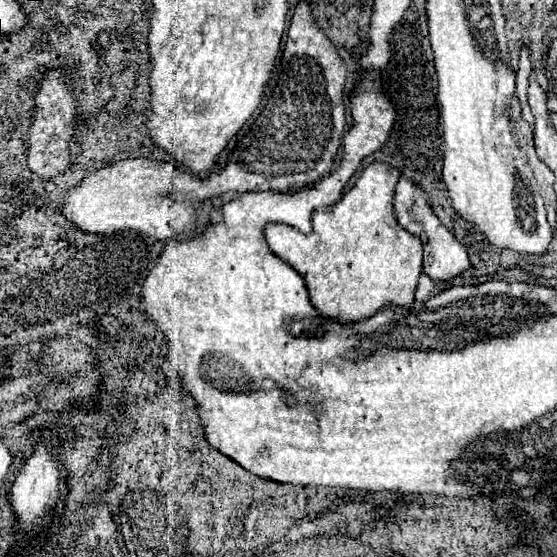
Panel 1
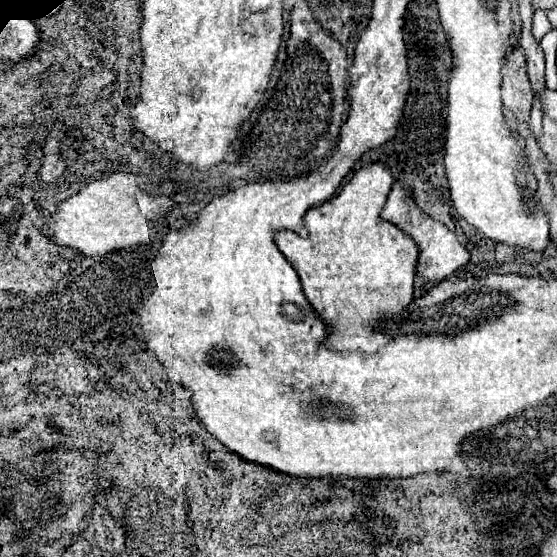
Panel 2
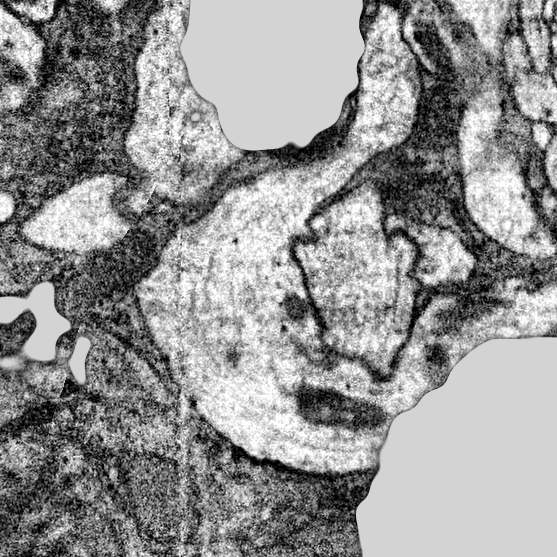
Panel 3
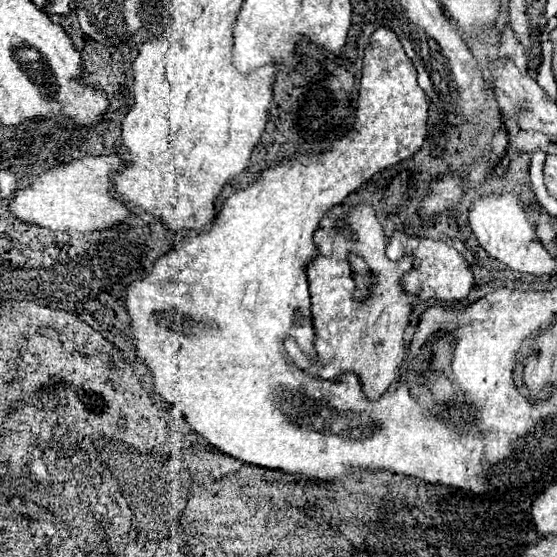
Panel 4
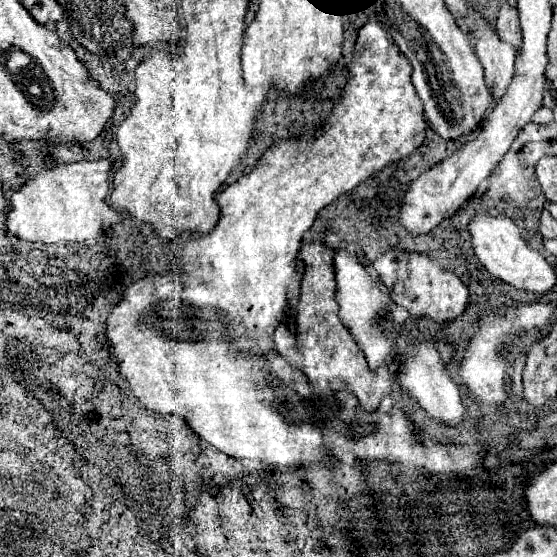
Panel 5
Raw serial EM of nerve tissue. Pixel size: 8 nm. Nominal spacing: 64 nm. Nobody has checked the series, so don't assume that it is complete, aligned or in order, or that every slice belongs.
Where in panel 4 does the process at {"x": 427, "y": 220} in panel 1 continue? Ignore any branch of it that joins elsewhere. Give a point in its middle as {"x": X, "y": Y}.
{"x": 439, "y": 272}

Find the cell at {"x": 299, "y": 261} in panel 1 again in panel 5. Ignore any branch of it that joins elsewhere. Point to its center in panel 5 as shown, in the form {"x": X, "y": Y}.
{"x": 326, "y": 352}

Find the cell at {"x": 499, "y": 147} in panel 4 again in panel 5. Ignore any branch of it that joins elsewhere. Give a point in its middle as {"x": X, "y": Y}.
{"x": 439, "y": 194}

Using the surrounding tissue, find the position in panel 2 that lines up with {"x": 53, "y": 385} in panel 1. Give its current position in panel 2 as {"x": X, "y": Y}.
{"x": 59, "y": 410}

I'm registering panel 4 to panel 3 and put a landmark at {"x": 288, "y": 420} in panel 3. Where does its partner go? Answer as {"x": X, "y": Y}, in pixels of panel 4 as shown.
{"x": 279, "y": 429}

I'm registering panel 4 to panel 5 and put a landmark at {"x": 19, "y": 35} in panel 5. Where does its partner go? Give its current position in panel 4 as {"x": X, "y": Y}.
{"x": 31, "y": 34}

